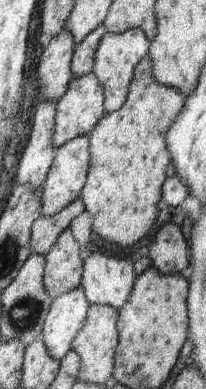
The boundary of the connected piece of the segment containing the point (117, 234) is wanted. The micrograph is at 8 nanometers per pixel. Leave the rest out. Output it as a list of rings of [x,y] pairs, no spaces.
[[[148,54],[135,66],[125,103],[117,111],[105,113],[88,135],[89,171],[79,197],[85,210],[92,214],[91,230],[104,240],[130,248],[150,232],[158,214],[156,204],[160,202],[160,188],[166,180],[166,168],[170,164],[164,136],[184,101],[185,96],[178,89],[159,83],[153,77],[153,64]]]

